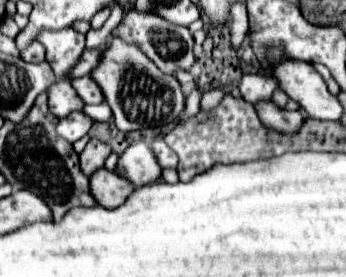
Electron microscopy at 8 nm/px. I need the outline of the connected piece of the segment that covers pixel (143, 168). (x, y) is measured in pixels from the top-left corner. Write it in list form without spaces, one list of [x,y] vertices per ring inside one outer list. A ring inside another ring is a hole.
[[[139,141],[121,153],[115,173],[121,175],[123,179],[131,181],[133,187],[141,187],[141,185],[155,183],[161,177],[161,167],[159,167],[157,159],[153,159],[149,145]]]

